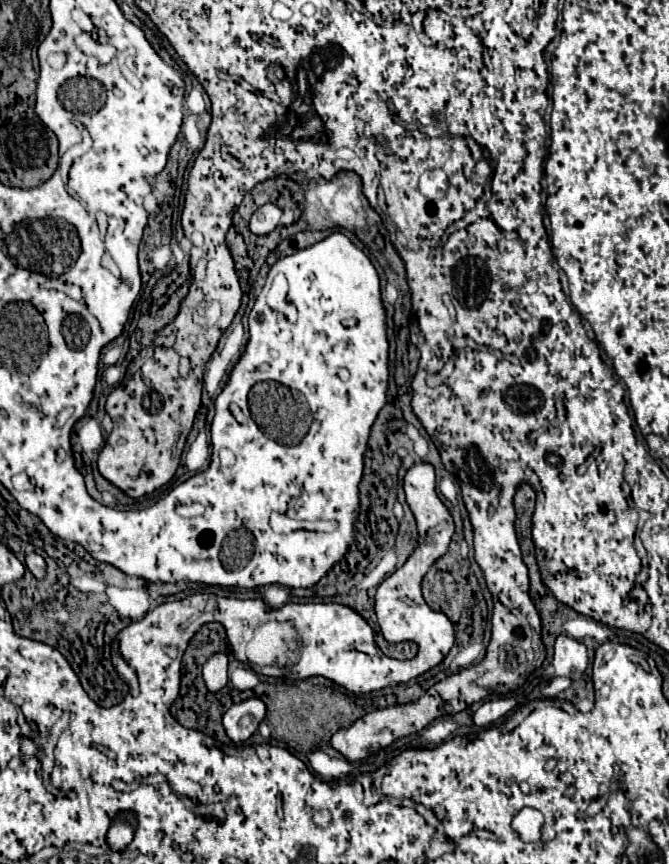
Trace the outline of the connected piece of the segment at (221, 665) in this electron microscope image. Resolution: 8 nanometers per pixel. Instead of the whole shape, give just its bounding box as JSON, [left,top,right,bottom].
[202,654,228,692]

